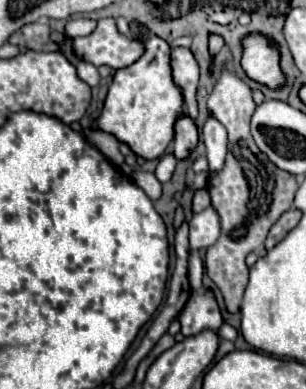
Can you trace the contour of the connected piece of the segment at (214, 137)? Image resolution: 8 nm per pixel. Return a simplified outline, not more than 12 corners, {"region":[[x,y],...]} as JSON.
{"region":[[215,116],[203,126],[209,172],[221,172],[227,130]]}

